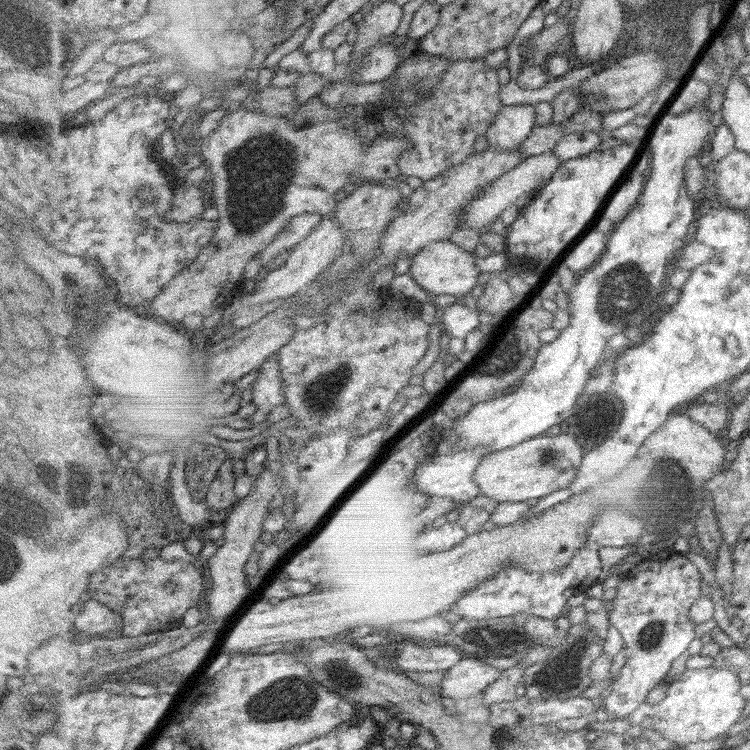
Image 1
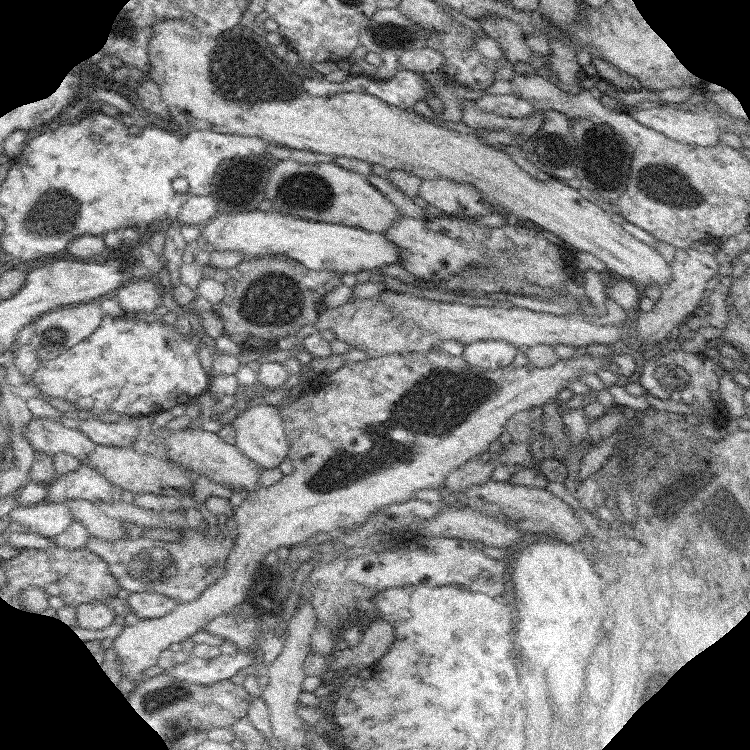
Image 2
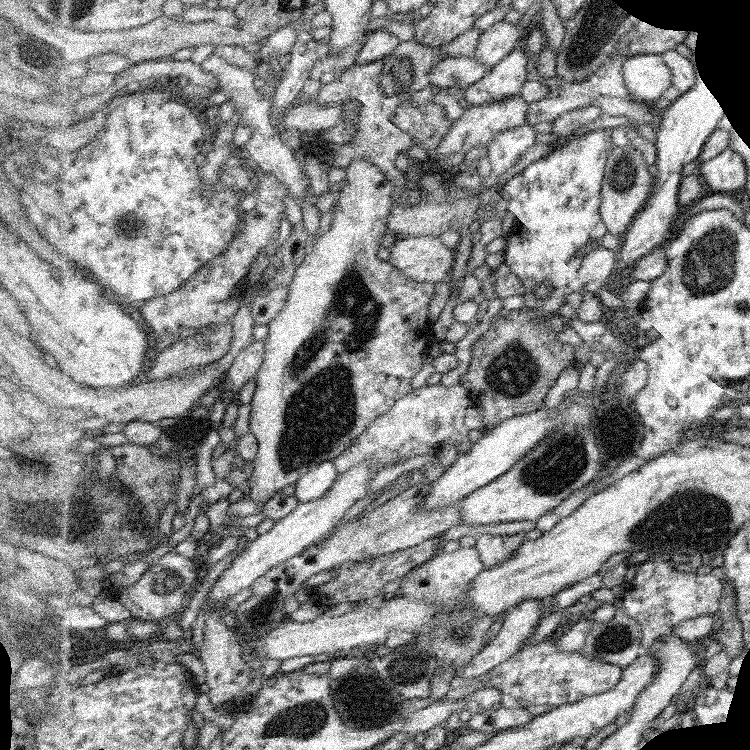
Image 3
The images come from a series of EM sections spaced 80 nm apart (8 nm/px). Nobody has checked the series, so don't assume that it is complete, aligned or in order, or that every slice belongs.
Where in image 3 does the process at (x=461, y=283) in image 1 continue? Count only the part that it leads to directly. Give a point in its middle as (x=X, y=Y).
(x=425, y=260)

